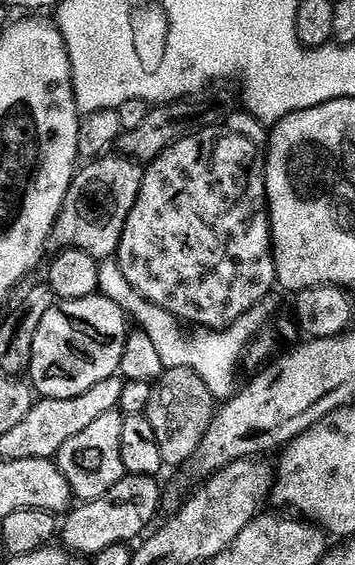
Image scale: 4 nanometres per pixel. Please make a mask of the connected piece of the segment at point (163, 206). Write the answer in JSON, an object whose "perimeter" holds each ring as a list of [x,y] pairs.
{"perimeter":[[[248,112],[232,114],[230,113],[228,115],[230,118],[226,117],[220,124],[209,124],[196,132],[186,134],[184,138],[180,138],[178,142],[167,147],[155,161],[148,163],[145,179],[141,182],[141,191],[135,200],[135,208],[131,208],[131,212],[127,216],[121,243],[115,255],[121,274],[127,278],[127,283],[135,288],[139,296],[145,297],[151,304],[173,314],[182,323],[194,322],[197,326],[203,326],[199,328],[204,328],[209,332],[229,329],[229,326],[235,324],[241,316],[268,299],[273,294],[272,290],[275,290],[277,286],[277,269],[273,255],[273,230],[269,227],[267,199],[263,189],[263,175],[267,157],[267,130],[261,125],[259,119]]]}

